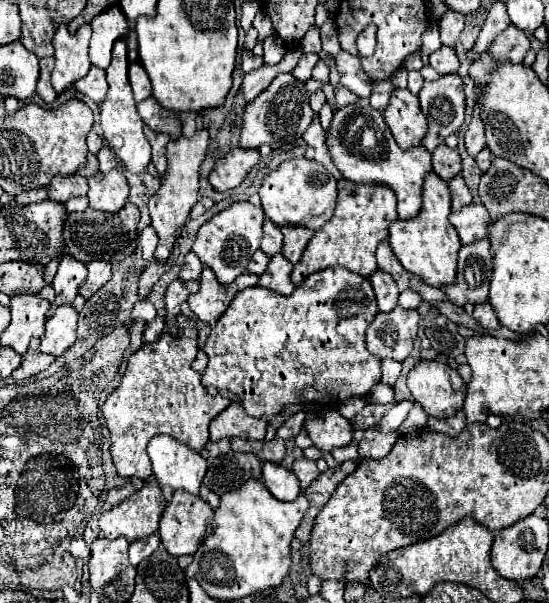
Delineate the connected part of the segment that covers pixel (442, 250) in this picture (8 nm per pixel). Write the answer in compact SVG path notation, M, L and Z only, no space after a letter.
M429 172L425 176L421 196L423 196L423 204L417 216L409 220L399 218L389 226L389 244L405 270L421 276L429 286L439 288L455 280L457 250L461 246L457 230L447 220L451 212L451 190L443 178L439 178L435 172Z

